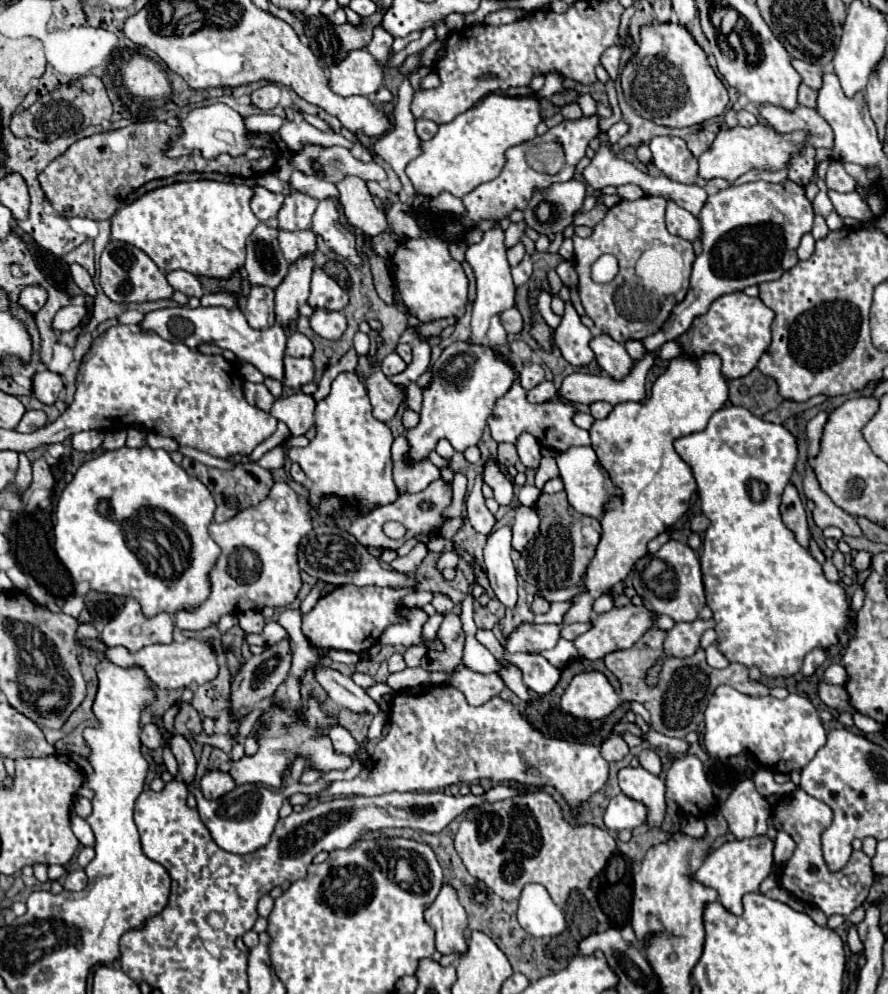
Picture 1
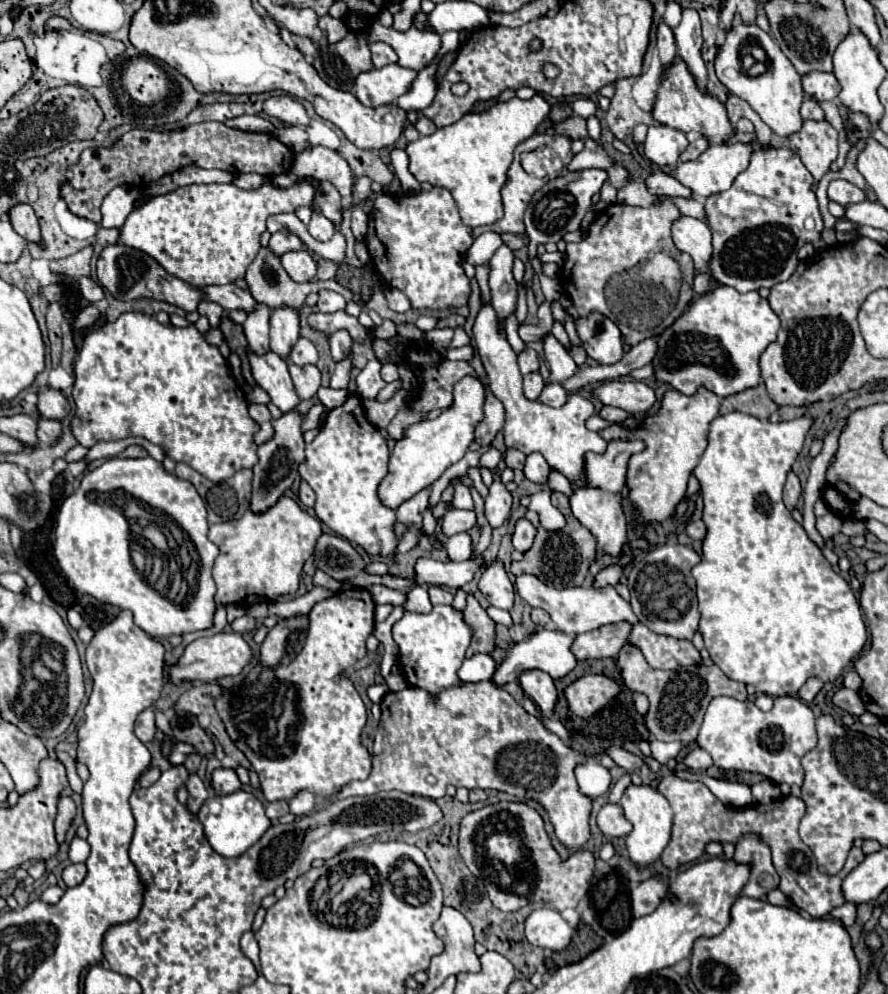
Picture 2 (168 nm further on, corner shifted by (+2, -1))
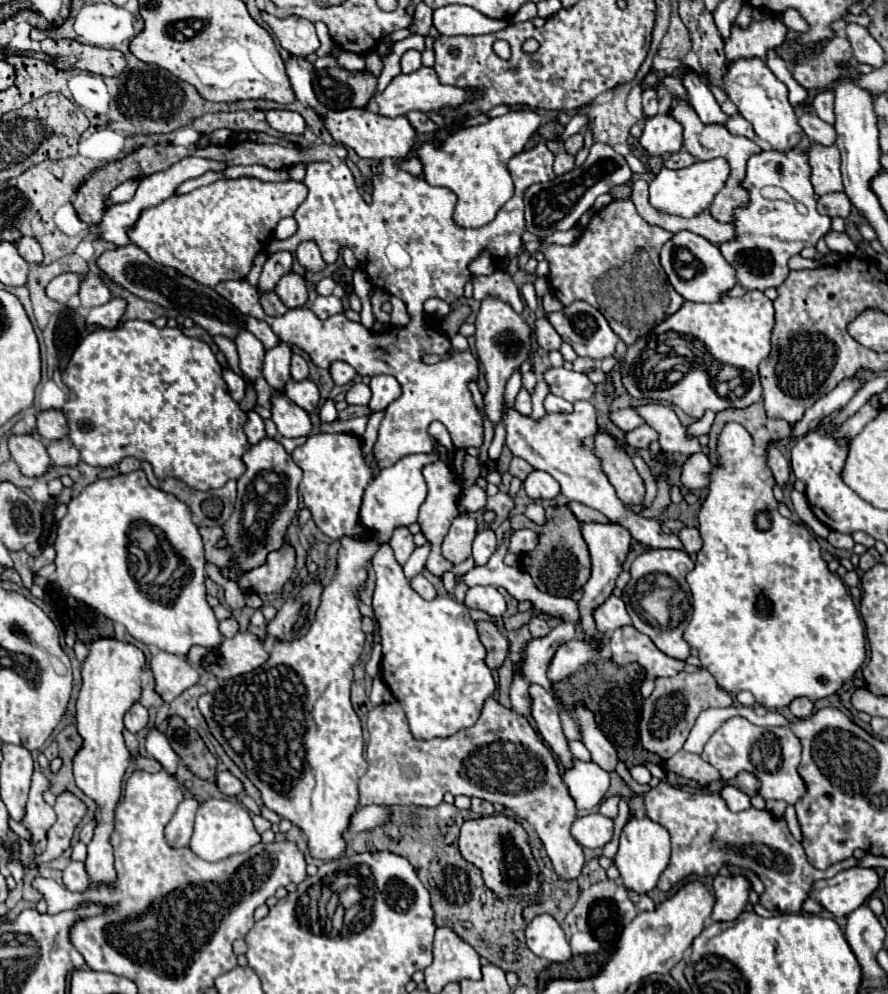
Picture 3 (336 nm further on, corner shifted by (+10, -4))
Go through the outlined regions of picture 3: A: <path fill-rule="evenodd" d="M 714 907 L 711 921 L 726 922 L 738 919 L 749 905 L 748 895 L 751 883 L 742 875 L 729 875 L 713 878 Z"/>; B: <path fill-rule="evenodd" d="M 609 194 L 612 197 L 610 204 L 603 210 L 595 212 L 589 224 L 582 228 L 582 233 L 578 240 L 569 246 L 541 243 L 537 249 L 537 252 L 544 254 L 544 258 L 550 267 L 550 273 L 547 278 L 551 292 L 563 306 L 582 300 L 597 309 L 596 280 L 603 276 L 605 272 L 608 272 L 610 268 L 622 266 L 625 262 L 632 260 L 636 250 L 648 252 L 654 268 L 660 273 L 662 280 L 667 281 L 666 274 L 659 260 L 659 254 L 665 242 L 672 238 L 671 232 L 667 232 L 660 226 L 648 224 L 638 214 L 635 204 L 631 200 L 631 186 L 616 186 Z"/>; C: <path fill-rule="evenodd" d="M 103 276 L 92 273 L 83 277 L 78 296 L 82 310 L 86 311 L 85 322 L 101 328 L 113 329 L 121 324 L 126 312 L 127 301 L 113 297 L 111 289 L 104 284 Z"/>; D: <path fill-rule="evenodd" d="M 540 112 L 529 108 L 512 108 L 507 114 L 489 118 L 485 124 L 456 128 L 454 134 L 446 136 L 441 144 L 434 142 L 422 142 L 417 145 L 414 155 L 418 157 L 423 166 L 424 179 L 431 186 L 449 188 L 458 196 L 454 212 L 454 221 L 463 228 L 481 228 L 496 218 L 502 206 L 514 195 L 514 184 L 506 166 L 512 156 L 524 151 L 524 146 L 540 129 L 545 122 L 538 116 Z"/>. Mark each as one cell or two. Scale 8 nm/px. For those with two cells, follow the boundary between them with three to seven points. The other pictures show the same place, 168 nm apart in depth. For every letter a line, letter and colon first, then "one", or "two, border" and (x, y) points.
A: one
B: one
C: two, border (113, 297), (104, 303), (93, 305), (85, 310)
D: one

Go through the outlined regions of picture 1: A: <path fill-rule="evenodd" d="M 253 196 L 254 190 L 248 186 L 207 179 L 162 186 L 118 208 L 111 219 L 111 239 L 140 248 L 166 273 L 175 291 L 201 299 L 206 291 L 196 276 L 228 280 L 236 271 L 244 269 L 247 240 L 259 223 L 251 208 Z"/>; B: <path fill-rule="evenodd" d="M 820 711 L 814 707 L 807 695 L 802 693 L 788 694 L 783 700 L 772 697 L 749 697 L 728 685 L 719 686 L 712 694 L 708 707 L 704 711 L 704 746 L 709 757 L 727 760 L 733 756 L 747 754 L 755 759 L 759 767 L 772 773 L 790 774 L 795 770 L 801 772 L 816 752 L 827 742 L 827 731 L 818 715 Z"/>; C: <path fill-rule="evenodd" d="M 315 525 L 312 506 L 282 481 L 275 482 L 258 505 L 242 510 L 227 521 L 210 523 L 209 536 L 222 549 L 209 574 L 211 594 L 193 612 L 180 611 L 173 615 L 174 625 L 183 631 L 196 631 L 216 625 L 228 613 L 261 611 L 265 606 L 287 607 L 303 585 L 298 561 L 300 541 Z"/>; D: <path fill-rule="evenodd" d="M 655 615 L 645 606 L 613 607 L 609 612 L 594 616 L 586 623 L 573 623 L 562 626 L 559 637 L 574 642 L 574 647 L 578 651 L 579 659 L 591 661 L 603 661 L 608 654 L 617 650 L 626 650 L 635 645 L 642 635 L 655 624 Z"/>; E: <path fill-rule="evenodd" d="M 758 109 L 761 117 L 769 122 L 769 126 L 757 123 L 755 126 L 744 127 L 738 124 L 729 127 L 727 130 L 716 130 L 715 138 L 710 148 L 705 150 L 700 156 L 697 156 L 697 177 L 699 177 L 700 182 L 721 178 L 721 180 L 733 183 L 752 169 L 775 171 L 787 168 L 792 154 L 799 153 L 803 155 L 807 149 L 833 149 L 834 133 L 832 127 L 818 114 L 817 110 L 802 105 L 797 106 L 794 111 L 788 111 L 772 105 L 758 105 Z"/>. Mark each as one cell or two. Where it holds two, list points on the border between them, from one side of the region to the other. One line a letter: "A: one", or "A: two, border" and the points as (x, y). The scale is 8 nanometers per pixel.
A: two, border (166, 273), (175, 269), (184, 269), (195, 276)
B: one
C: one
D: two, border (592, 620), (591, 628), (584, 631), (573, 641)
E: two, border (768, 126), (779, 133), (803, 131), (805, 137), (799, 145), (799, 152)

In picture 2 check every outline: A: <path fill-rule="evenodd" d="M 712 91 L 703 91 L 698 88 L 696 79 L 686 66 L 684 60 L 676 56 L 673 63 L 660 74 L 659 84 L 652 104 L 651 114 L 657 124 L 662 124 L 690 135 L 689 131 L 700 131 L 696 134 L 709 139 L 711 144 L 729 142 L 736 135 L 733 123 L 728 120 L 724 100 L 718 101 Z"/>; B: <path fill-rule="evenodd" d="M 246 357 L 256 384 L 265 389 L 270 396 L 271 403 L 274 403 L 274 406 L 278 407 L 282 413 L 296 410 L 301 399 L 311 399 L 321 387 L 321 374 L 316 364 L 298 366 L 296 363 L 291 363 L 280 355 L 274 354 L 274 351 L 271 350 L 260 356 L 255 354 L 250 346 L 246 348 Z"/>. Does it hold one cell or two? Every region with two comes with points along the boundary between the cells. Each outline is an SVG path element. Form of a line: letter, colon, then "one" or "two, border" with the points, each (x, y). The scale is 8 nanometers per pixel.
A: one
B: two, border (289, 362), (287, 368), (297, 397), (300, 400)

